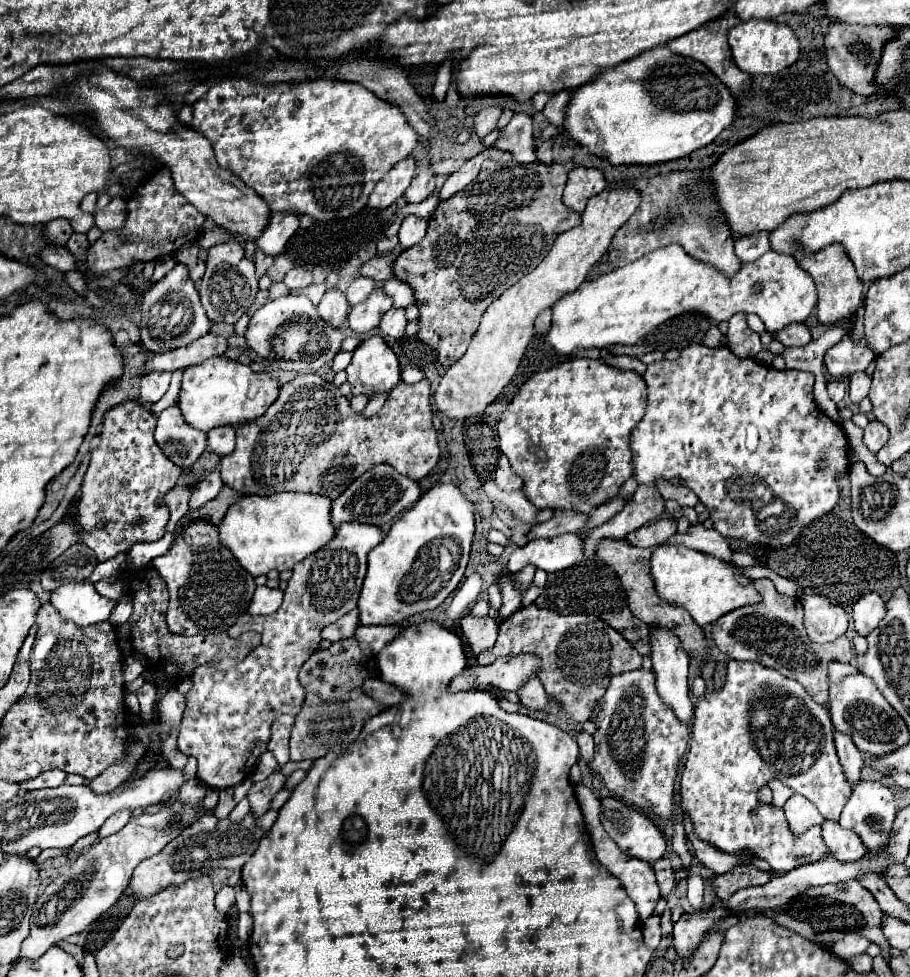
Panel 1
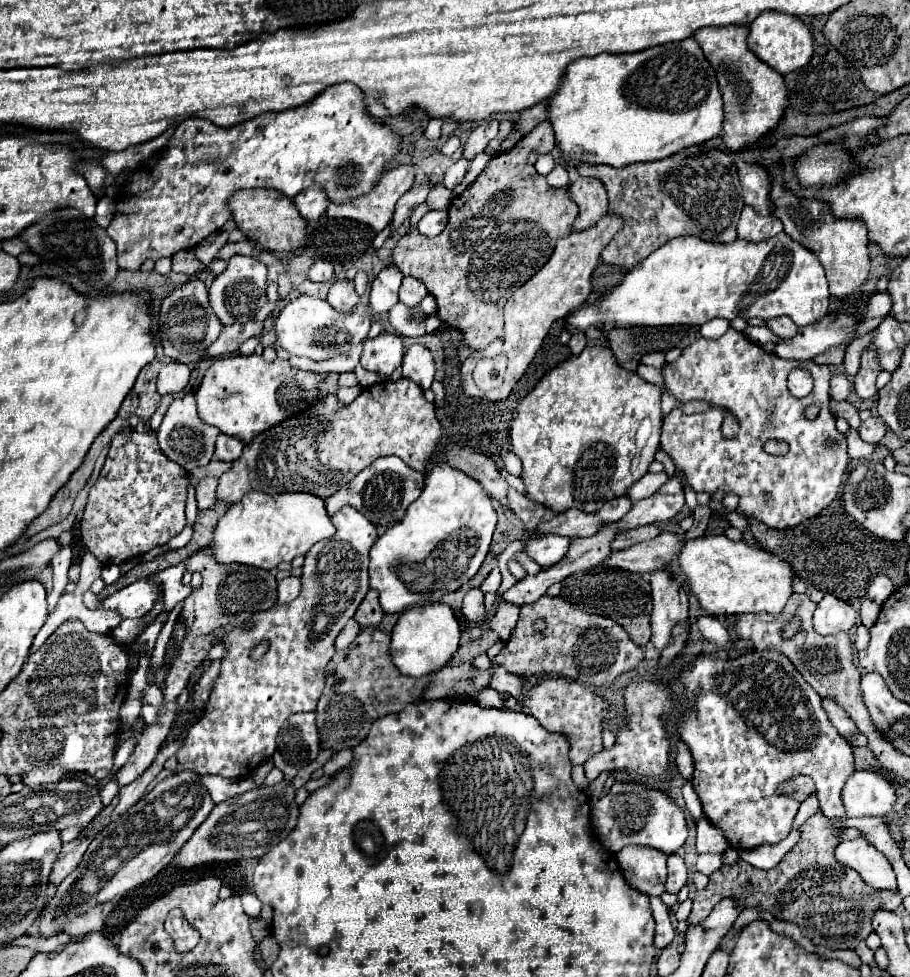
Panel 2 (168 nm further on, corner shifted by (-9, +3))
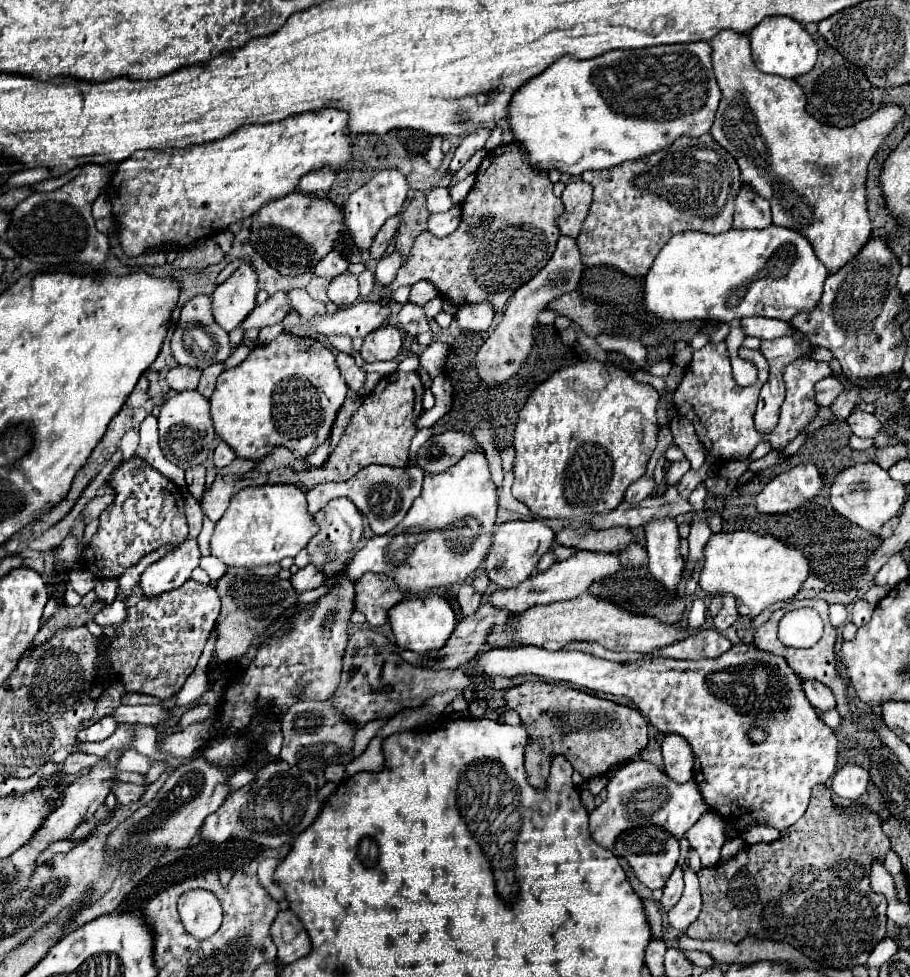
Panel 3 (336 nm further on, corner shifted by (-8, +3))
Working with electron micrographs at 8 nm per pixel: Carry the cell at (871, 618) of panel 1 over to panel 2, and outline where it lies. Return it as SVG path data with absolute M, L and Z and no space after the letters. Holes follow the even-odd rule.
M876 576L868 588L868 598L872 602L876 602L878 606L882 606L888 596L894 592L894 586L892 586L892 580L888 576Z

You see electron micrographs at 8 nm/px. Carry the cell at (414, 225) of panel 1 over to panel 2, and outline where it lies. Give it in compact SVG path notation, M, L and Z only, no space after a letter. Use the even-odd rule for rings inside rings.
M436 210L436 212L428 212L420 222L418 222L418 232L428 236L428 238L434 238L438 236L444 226L448 224L448 212L446 210Z

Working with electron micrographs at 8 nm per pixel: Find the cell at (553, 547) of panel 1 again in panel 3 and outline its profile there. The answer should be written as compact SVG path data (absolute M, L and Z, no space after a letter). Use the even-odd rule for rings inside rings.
M539 520L501 524L495 530L493 544L491 544L491 548L487 552L487 560L485 560L485 570L487 570L489 580L493 584L497 584L499 588L517 586L531 574L531 570L537 566L541 556L553 546L553 542L555 542L555 532Z

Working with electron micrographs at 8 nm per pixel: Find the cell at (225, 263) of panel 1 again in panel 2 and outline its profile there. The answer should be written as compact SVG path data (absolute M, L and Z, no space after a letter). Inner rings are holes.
M234 254L228 260L228 266L222 274L218 274L210 286L210 306L216 312L218 320L228 326L234 322L248 322L266 302L266 266L256 258L246 258Z

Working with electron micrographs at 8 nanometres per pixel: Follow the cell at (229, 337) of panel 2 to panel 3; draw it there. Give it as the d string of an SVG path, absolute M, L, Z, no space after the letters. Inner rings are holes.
M275 292L273 296L269 296L269 300L265 304L255 306L255 310L245 318L245 322L241 326L245 330L271 326L271 324L281 322L289 312L291 312L291 304L287 298L287 292Z

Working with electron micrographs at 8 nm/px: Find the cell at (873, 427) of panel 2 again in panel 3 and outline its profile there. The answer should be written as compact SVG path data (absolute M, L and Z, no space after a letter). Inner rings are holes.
M853 410L847 418L847 424L859 438L875 438L875 434L881 430L881 422L873 414L865 414L861 410Z

